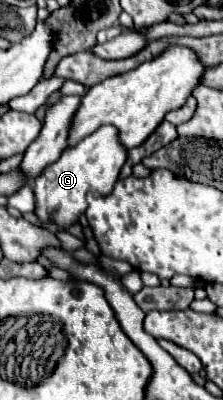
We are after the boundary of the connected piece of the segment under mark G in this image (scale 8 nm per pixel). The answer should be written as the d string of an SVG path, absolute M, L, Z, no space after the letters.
M102 126L94 134L82 138L76 146L66 148L62 156L46 166L42 174L34 180L36 194L36 214L40 220L54 220L58 226L70 226L86 210L86 194L90 190L98 194L108 194L118 180L120 168L128 160L128 148L120 142L116 126Z

